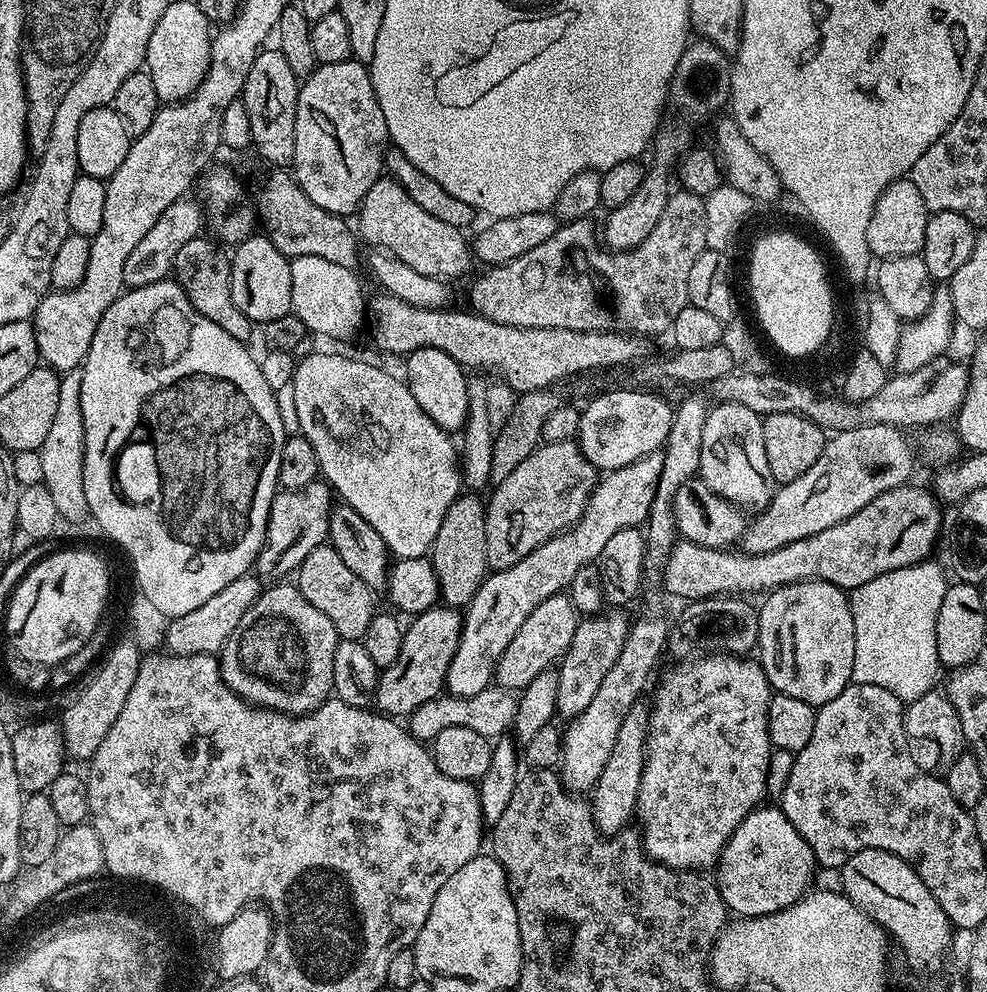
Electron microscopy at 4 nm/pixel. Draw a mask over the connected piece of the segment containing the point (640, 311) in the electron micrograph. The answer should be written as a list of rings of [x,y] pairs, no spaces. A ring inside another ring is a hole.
[[[683,190],[673,191],[666,202],[666,210],[662,210],[662,218],[658,218],[658,226],[650,230],[646,240],[638,247],[631,248],[629,252],[614,252],[605,250],[601,241],[598,239],[598,232],[592,229],[592,220],[585,218],[582,220],[570,220],[561,223],[560,228],[547,242],[542,242],[542,246],[534,246],[534,250],[526,250],[522,258],[514,258],[505,264],[491,265],[484,273],[473,282],[468,288],[468,300],[471,311],[476,312],[479,316],[490,318],[502,326],[522,326],[523,328],[565,328],[566,330],[598,330],[599,332],[623,332],[639,336],[641,338],[653,338],[659,332],[667,333],[671,329],[674,318],[688,303],[688,279],[690,270],[694,266],[694,261],[698,254],[702,254],[708,248],[706,242],[706,206],[704,205],[705,197],[696,196],[693,192]]]

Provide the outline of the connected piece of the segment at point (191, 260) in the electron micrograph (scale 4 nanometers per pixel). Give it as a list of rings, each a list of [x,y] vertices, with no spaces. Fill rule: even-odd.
[[[207,235],[195,236],[193,240],[186,242],[186,246],[182,246],[182,250],[178,250],[174,279],[186,294],[186,298],[190,298],[190,306],[194,306],[198,314],[210,318],[214,326],[222,326],[222,330],[226,330],[230,338],[248,342],[251,341],[254,325],[250,318],[246,318],[246,314],[242,314],[242,310],[238,310],[238,306],[234,306],[234,298],[230,290],[232,261],[229,253],[227,251],[224,253],[223,250],[225,251],[215,239]]]

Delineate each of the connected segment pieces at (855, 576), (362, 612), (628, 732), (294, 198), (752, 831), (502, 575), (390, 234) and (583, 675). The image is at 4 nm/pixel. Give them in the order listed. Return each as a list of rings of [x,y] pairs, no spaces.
[[[909,482],[900,488],[886,490],[886,494],[878,494],[874,502],[862,506],[862,510],[858,510],[853,516],[838,522],[838,526],[830,526],[830,530],[821,530],[819,534],[810,534],[810,538],[790,542],[790,546],[782,546],[782,550],[770,550],[770,554],[752,556],[743,550],[707,548],[683,538],[677,539],[662,569],[664,588],[672,596],[681,596],[684,602],[729,594],[748,594],[744,592],[767,594],[773,588],[781,588],[799,580],[825,580],[845,590],[851,590],[890,570],[920,564],[933,555],[936,539],[940,536],[940,527],[944,524],[944,512],[940,509],[941,501],[929,489],[928,493],[926,489],[915,488],[914,485],[915,483]]]
[[[325,542],[318,545],[300,564],[294,576],[294,583],[300,589],[302,598],[310,602],[330,622],[334,622],[334,630],[340,640],[359,640],[363,641],[366,630],[370,630],[370,622],[376,617],[378,605],[374,597],[374,589],[366,586],[342,558],[338,558],[338,550],[334,550],[331,544]]]
[[[637,702],[630,706],[626,718],[622,718],[622,726],[618,728],[618,738],[614,738],[614,750],[610,750],[610,758],[606,758],[606,766],[602,766],[602,774],[596,787],[590,793],[592,817],[598,830],[605,836],[617,836],[633,823],[638,790],[642,786],[642,770],[644,757],[648,747],[649,705]]]
[[[272,170],[268,181],[260,188],[260,193],[254,196],[254,212],[264,223],[263,231],[270,242],[282,250],[282,254],[289,258],[309,256],[310,258],[326,258],[326,262],[335,262],[337,266],[346,266],[353,270],[362,264],[361,245],[358,243],[357,233],[348,225],[349,221],[342,216],[335,216],[322,206],[314,206],[310,198],[287,171]]]
[[[761,806],[756,808],[734,830],[734,834],[728,840],[724,852],[718,861],[718,887],[724,907],[729,913],[735,914],[740,918],[749,916],[769,916],[775,912],[780,912],[784,908],[789,908],[792,904],[797,904],[800,897],[809,891],[808,883],[812,880],[812,871],[817,871],[818,865],[806,838],[794,830],[794,826],[786,818],[786,814],[778,806]]]
[[[663,451],[651,452],[630,462],[630,466],[601,475],[579,522],[550,537],[542,546],[530,550],[522,562],[514,562],[514,566],[506,570],[484,577],[484,584],[463,613],[464,626],[446,681],[451,695],[473,696],[489,687],[506,646],[510,646],[514,634],[522,630],[522,622],[526,622],[526,618],[530,618],[530,614],[534,614],[546,598],[571,589],[574,574],[595,565],[596,559],[599,561],[603,557],[606,542],[610,542],[618,530],[640,528],[647,521],[663,462]]]
[[[391,178],[376,180],[360,204],[359,216],[358,236],[365,245],[367,245],[366,243],[372,244],[368,246],[375,246],[381,252],[390,253],[394,258],[406,262],[406,266],[410,266],[410,270],[418,270],[418,274],[439,276],[445,282],[452,282],[455,276],[466,275],[471,270],[472,264],[474,265],[474,248],[469,237],[467,240],[464,237],[467,235],[461,229],[446,226],[446,222],[441,222],[438,218],[426,214],[426,210],[422,210],[422,206],[416,205],[414,198],[410,198],[410,194],[406,194],[406,190],[396,180]]]
[[[608,610],[603,614],[581,619],[574,630],[574,638],[566,650],[563,660],[558,664],[558,706],[557,713],[571,718],[582,714],[586,706],[590,706],[590,698],[598,694],[598,686],[602,686],[606,674],[614,662],[618,662],[618,654],[622,654],[622,646],[628,637],[630,616],[624,610]]]

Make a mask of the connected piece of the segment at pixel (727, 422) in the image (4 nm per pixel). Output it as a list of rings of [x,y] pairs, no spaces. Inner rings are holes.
[[[717,403],[709,411],[706,426],[702,426],[702,454],[700,455],[699,479],[710,486],[722,498],[741,509],[756,508],[763,510],[772,501],[774,481],[770,472],[770,462],[766,462],[766,442],[764,441],[764,422],[754,410],[746,410],[746,406],[738,404]]]

